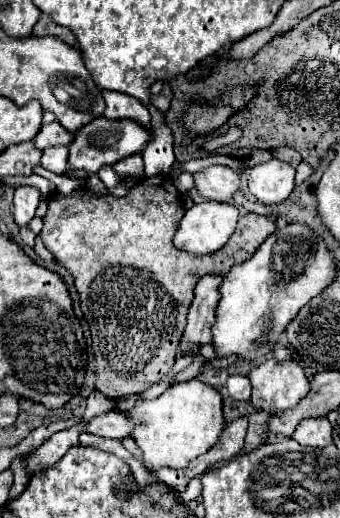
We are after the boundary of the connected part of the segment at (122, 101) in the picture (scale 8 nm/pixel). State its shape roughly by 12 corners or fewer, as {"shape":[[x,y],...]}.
{"shape":[[103,92],[105,118],[133,120],[151,130],[151,116],[139,100]]}

